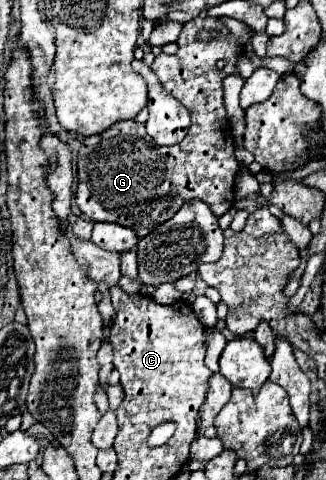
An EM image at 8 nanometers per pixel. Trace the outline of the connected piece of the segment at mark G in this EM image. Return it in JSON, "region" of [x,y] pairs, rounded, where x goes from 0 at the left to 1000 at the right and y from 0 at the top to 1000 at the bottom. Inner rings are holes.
{"region":[[[601,35],[567,48],[540,90],[552,94],[546,110],[491,110],[460,144],[491,160],[491,177],[595,235],[577,281],[534,306],[491,306],[448,277],[442,258],[362,252],[319,277],[258,285],[239,315],[233,427],[276,460],[362,465],[399,473],[423,494],[448,494],[479,469],[515,460],[577,415],[607,410],[632,419],[663,452],[718,427],[718,369],[736,340],[718,327],[706,252],[693,248],[681,215],[681,165],[706,152],[730,152],[718,131],[742,102],[706,65],[656,35]],[[607,60],[669,65],[675,81],[613,90],[601,81]],[[669,123],[693,127],[681,148],[663,140]]]}

